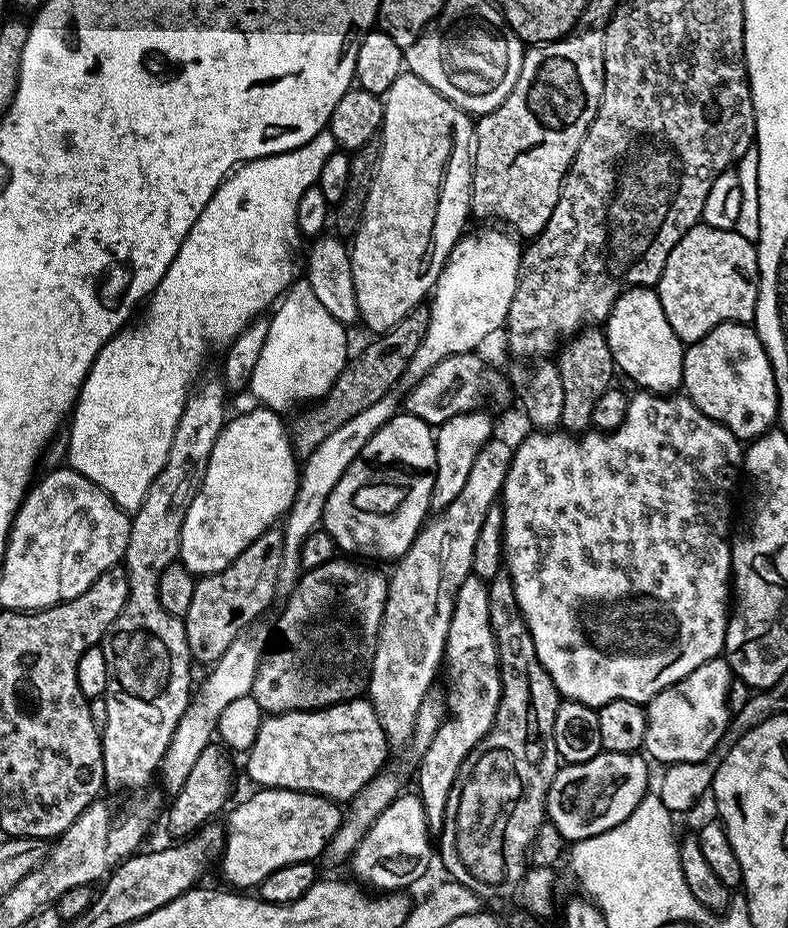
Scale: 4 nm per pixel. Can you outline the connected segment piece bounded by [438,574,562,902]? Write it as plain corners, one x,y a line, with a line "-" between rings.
506,574
495,576
488,584
490,598
490,626
498,646
500,663
500,701
492,728
468,757
456,775
450,798
446,802
446,818
438,833
438,860
444,863
447,874
453,881
469,887
481,901
500,900
517,891
530,867
532,843
538,830
546,823
548,791
556,772
562,767
558,750
554,746
554,714
562,697
550,674
538,662
534,650
534,638
524,621
518,598
514,594
512,579

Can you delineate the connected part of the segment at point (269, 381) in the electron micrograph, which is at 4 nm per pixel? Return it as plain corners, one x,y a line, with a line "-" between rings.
306,278
294,283
287,292
282,304
269,319
269,330
266,342
262,347
262,352
258,358
258,363
254,366
249,393
258,399
265,407
273,411
284,412
285,409
303,402
315,402
332,388
350,358
348,352
347,329
345,325
337,322
326,311
326,306
315,297
313,287
310,286

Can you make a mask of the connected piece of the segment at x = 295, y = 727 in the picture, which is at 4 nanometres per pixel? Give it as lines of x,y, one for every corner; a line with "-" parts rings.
345,698
338,704
307,712
278,712
263,717
257,738
246,753
248,776
261,788
313,792
327,800
349,802
385,767
390,745
371,700

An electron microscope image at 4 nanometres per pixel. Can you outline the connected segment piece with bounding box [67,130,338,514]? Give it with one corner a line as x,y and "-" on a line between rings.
325,130
314,134
314,138
310,138
310,142
306,142
294,150
257,160
248,160
233,168
225,176
224,181
217,186
210,202
206,202
206,210
202,210
202,214
198,214
198,222
194,222
190,234
186,234
186,238
174,258
174,262
170,262
170,270
166,270
162,282
158,282
158,286
148,297
146,307
143,309
143,312
145,311
144,317
121,330
109,344
102,346
98,358
94,358
88,371
88,377
84,380
84,385
81,386
80,392
76,396
76,407
70,413
72,429
68,432
67,463
75,472
90,478
90,482
94,482
102,490
106,490
106,494
110,494
110,498
114,498
114,502
123,512
129,514
137,512
146,498
146,490
150,490
150,482
154,482
154,478
162,470
162,466
170,454
170,446
174,442
178,418
182,418
182,410
186,406
189,395
193,391
194,385
201,379
200,367
203,366
204,359
208,356
208,348
227,349
252,324
254,319
263,317
268,312
267,308
295,282
296,263
299,260
301,263
302,260
302,248
300,252
302,237
298,230
298,202
302,202
302,194
306,194
306,190
310,190
319,181
326,160
337,152
334,134

